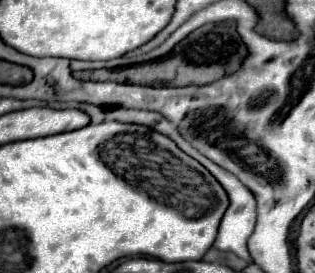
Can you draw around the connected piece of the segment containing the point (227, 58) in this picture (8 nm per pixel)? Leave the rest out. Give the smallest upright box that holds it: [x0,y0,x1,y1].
[73,21,247,87]

